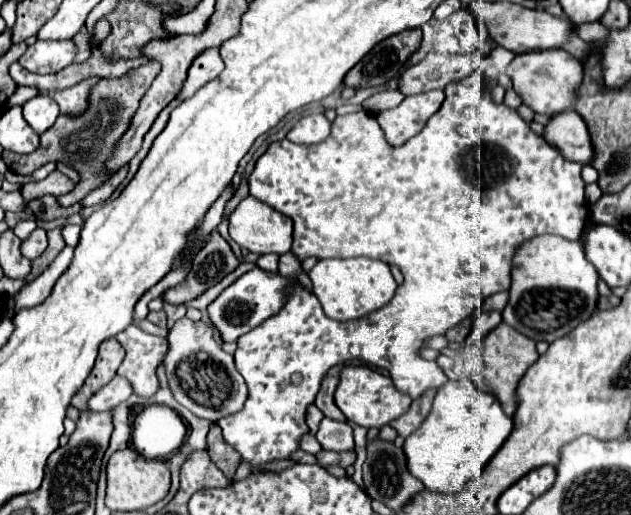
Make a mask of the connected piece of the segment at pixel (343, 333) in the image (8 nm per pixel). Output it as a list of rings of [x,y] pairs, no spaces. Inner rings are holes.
[[[479,70],[471,72],[467,78],[461,78],[461,80],[455,80],[451,84],[447,84],[445,88],[445,102],[443,106],[439,108],[439,112],[435,116],[429,118],[429,122],[425,124],[425,128],[415,134],[411,140],[407,140],[403,146],[395,148],[391,146],[387,140],[385,140],[385,134],[383,130],[379,128],[379,122],[373,114],[365,112],[365,110],[359,110],[359,112],[353,112],[353,114],[347,114],[347,116],[337,116],[331,124],[331,134],[319,142],[319,144],[313,144],[313,146],[305,146],[305,144],[293,144],[289,140],[279,140],[279,142],[273,142],[269,144],[269,148],[265,150],[265,154],[257,160],[255,164],[255,170],[251,172],[251,196],[255,196],[257,200],[269,204],[271,208],[275,208],[277,212],[285,214],[287,218],[293,220],[293,246],[291,246],[291,252],[295,254],[295,258],[309,258],[309,256],[315,256],[315,258],[354,258],[354,257],[368,257],[375,260],[381,260],[387,264],[393,264],[397,266],[403,276],[405,276],[405,282],[397,288],[393,300],[377,310],[375,314],[369,314],[365,318],[359,318],[359,320],[351,320],[351,322],[337,322],[337,320],[331,320],[323,314],[321,310],[321,304],[317,300],[315,294],[293,294],[287,302],[285,302],[285,308],[281,308],[281,312],[277,316],[271,316],[267,318],[263,324],[259,324],[257,328],[253,328],[251,332],[243,334],[239,340],[237,340],[237,350],[235,350],[235,364],[237,364],[237,370],[239,374],[245,378],[247,386],[249,386],[249,398],[243,406],[241,412],[237,412],[235,416],[227,416],[223,420],[219,420],[217,424],[221,426],[223,430],[223,438],[227,444],[231,444],[241,456],[245,462],[251,462],[253,468],[265,464],[265,462],[271,462],[271,460],[277,460],[277,458],[289,458],[297,448],[299,448],[299,440],[303,434],[309,432],[307,424],[305,424],[305,412],[307,412],[307,406],[315,402],[315,396],[319,392],[319,386],[321,386],[321,380],[323,376],[327,374],[327,370],[335,364],[341,364],[341,362],[347,362],[347,360],[365,360],[377,368],[387,368],[391,372],[391,379],[395,382],[395,386],[409,394],[413,400],[421,398],[427,390],[439,390],[445,382],[447,382],[447,376],[443,374],[443,370],[435,364],[435,362],[427,362],[427,360],[421,358],[421,350],[427,346],[425,342],[433,336],[439,336],[439,334],[445,334],[449,328],[455,328],[461,320],[465,320],[467,316],[471,316],[471,312],[475,312],[475,308],[481,308],[483,302],[497,294],[497,292],[503,292],[503,290],[509,290],[509,282],[511,282],[511,256],[515,252],[515,248],[519,244],[523,244],[525,240],[533,238],[533,236],[541,236],[541,234],[555,234],[555,236],[563,236],[567,240],[579,240],[583,230],[585,230],[585,224],[587,224],[587,218],[589,218],[589,208],[587,208],[587,200],[583,196],[583,190],[585,190],[585,182],[581,180],[581,164],[579,162],[569,162],[565,160],[559,150],[551,148],[543,136],[537,136],[529,124],[517,114],[517,110],[513,108],[507,108],[505,104],[493,104],[491,102],[491,96],[489,96],[489,90],[485,86],[485,80],[481,76]],[[361,184],[363,188],[367,188],[367,192],[375,192],[375,196],[379,196],[379,214],[359,214],[359,192],[361,192]],[[473,184],[481,184],[481,188],[477,190]],[[293,376],[299,376],[301,382],[293,382]]]

